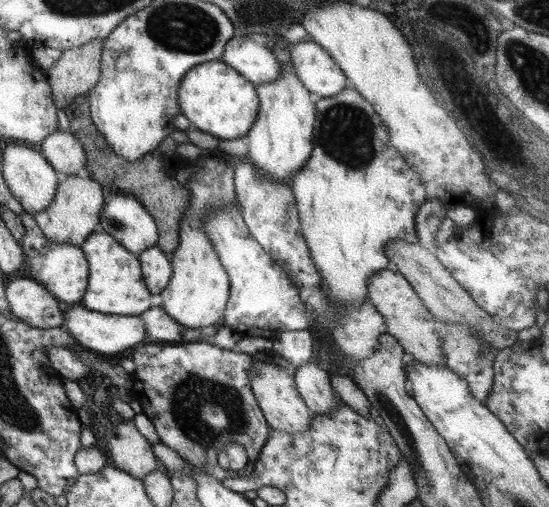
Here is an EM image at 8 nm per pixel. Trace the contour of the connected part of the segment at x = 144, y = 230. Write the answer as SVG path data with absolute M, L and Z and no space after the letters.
M114 194L100 214L97 231L105 231L130 253L138 256L149 247L158 246L159 230L155 219L133 196Z

